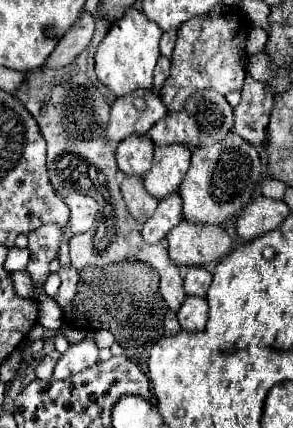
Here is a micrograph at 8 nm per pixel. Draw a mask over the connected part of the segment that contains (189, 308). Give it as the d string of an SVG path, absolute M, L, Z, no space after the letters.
M185 297L181 309L177 311L179 323L187 331L203 331L209 319L209 305L205 297Z

